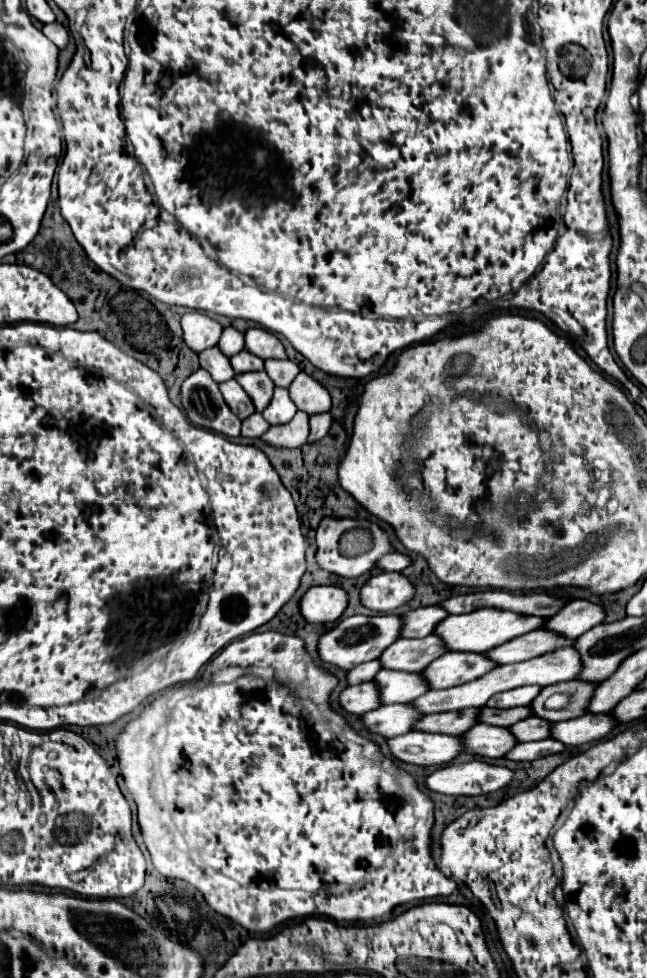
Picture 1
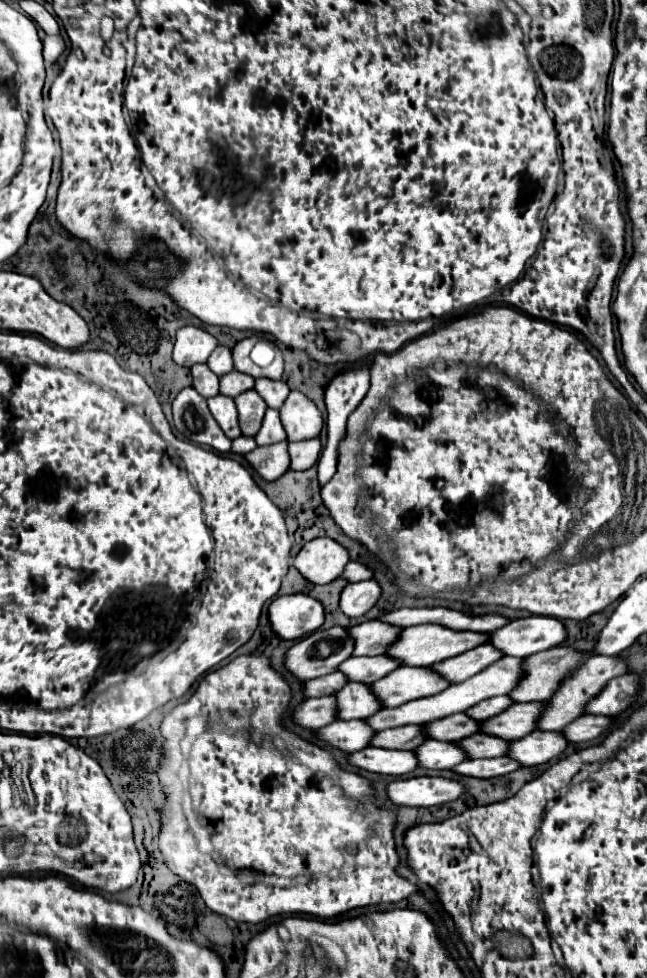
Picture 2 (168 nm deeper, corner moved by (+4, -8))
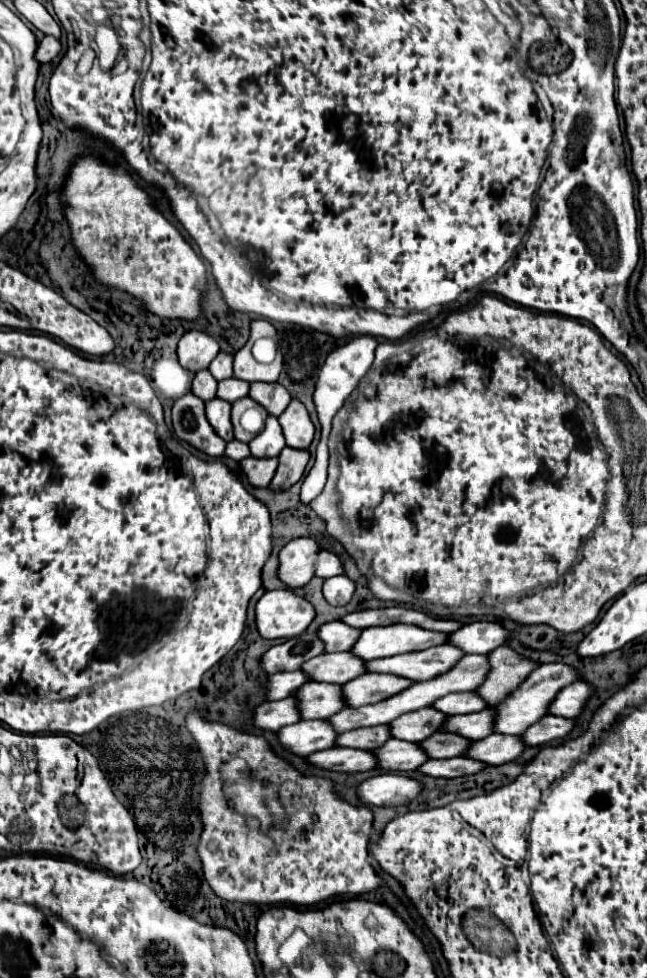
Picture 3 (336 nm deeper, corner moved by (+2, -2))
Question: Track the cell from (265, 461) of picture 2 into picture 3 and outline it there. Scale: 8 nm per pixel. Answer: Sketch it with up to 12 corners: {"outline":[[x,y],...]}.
{"outline":[[279,458],[241,460],[241,470],[253,486],[269,486]]}

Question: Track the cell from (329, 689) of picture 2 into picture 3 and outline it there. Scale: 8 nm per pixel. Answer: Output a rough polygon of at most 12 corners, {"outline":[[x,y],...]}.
{"outline":[[301,670],[273,674],[267,700],[293,696],[311,678]]}

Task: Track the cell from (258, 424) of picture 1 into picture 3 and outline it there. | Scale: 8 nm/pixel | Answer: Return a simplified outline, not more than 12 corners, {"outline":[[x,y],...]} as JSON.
{"outline":[[239,440],[227,442],[225,456],[243,460],[249,456],[249,446]]}

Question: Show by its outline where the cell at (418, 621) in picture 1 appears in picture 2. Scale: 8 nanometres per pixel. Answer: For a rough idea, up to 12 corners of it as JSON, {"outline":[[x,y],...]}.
{"outline":[[379,620],[349,628],[353,656],[379,656],[401,628]]}

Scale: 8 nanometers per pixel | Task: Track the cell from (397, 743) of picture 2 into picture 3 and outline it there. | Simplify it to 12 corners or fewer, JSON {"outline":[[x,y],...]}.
{"outline":[[389,726],[343,732],[339,746],[377,750],[391,736]]}

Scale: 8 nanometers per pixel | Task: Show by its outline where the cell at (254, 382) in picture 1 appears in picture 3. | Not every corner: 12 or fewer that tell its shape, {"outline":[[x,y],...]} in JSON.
{"outline":[[245,396],[233,402],[235,438],[251,442],[267,410]]}

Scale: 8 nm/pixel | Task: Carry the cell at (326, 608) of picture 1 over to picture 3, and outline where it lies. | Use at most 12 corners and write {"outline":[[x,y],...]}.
{"outline":[[293,590],[265,592],[257,602],[263,638],[295,638],[315,608]]}

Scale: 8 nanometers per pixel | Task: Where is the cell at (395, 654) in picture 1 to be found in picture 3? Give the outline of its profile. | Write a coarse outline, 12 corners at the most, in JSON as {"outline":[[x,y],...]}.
{"outline":[[351,652],[321,654],[303,664],[317,682],[345,684],[367,672]]}

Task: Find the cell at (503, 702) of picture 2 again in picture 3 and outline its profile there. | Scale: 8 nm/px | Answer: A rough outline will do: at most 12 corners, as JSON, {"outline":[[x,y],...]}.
{"outline":[[477,692],[447,694],[433,708],[447,716],[479,712],[487,702]]}

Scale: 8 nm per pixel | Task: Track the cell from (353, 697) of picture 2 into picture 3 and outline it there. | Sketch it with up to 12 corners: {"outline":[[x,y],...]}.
{"outline":[[309,682],[303,716],[323,716],[347,708],[339,684]]}

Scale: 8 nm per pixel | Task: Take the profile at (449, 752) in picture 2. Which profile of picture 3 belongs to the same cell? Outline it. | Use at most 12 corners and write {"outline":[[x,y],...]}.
{"outline":[[391,738],[379,768],[415,770],[429,760],[417,742]]}

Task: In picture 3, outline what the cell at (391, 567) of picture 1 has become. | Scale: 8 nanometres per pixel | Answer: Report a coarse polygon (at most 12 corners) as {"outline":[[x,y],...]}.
{"outline":[[319,552],[317,576],[331,578],[343,574],[337,554]]}

